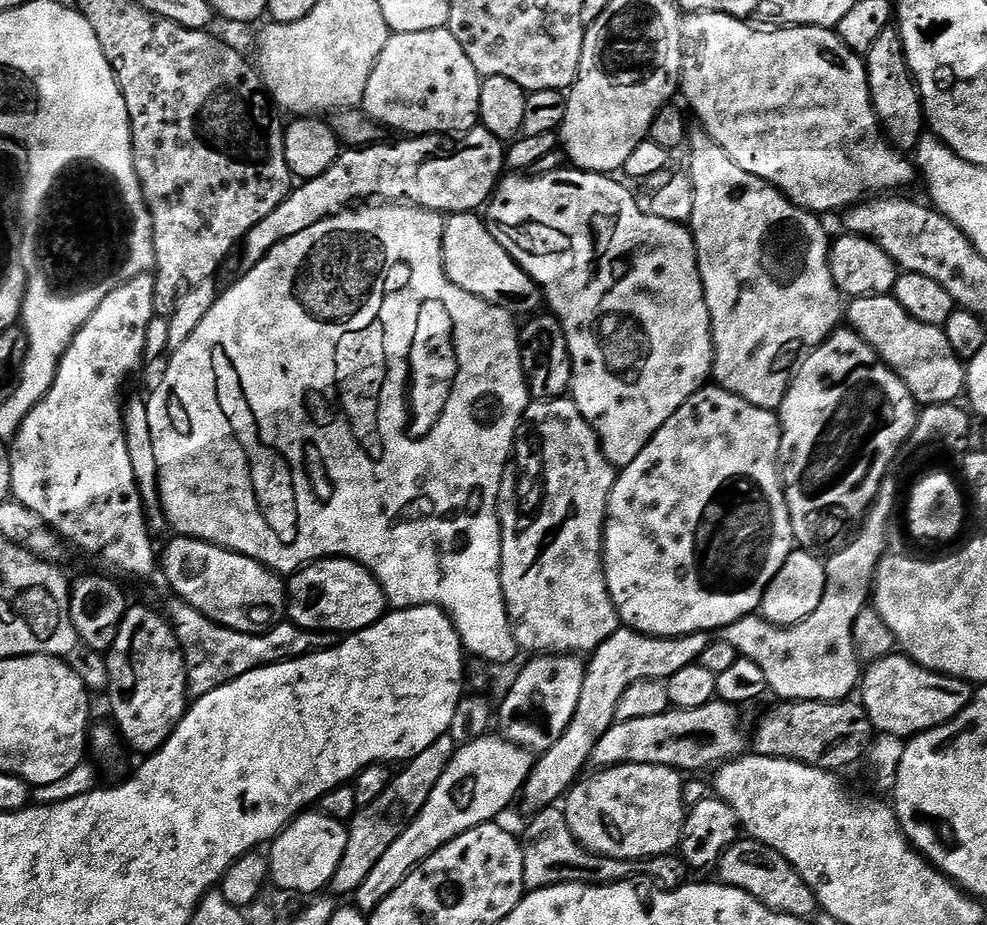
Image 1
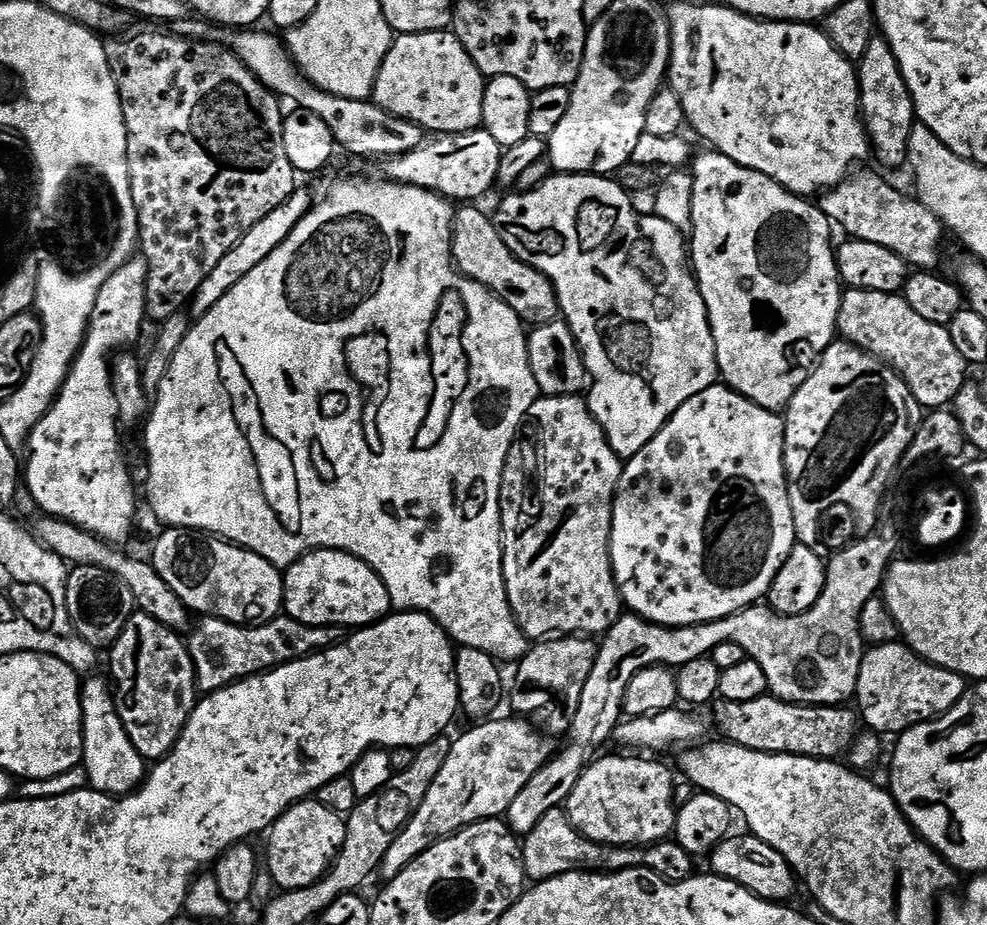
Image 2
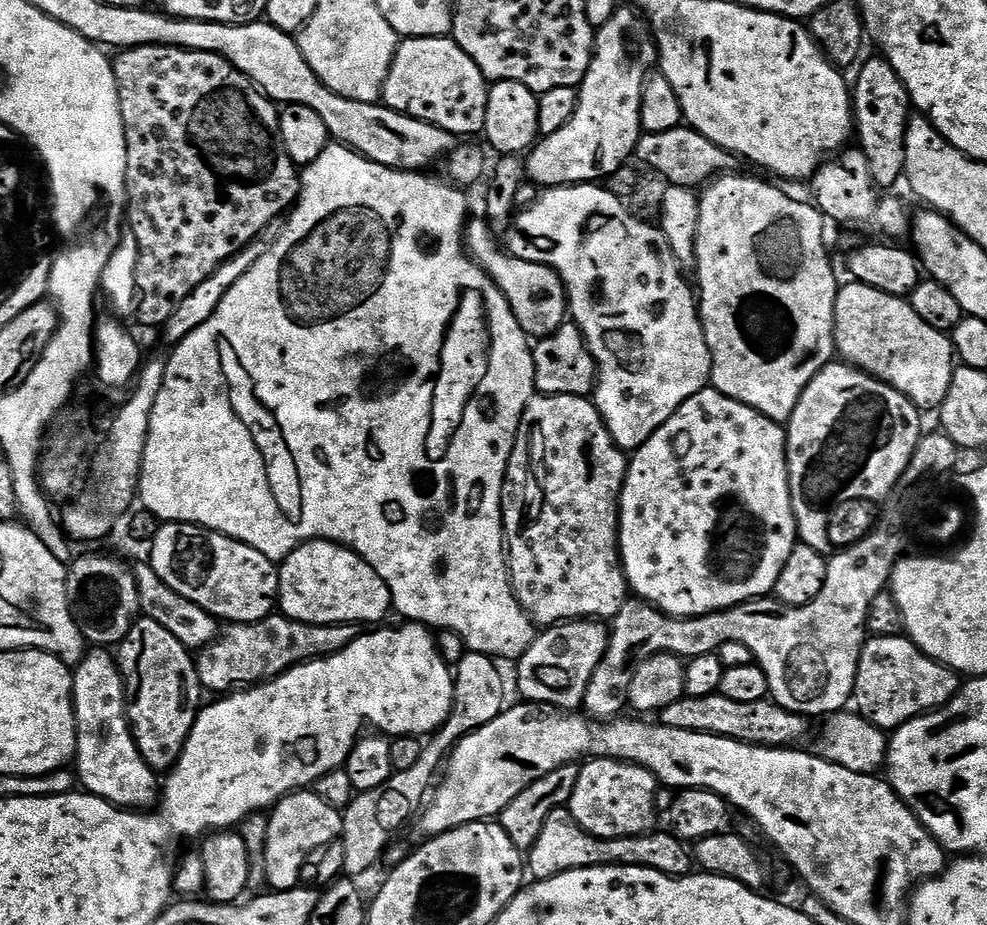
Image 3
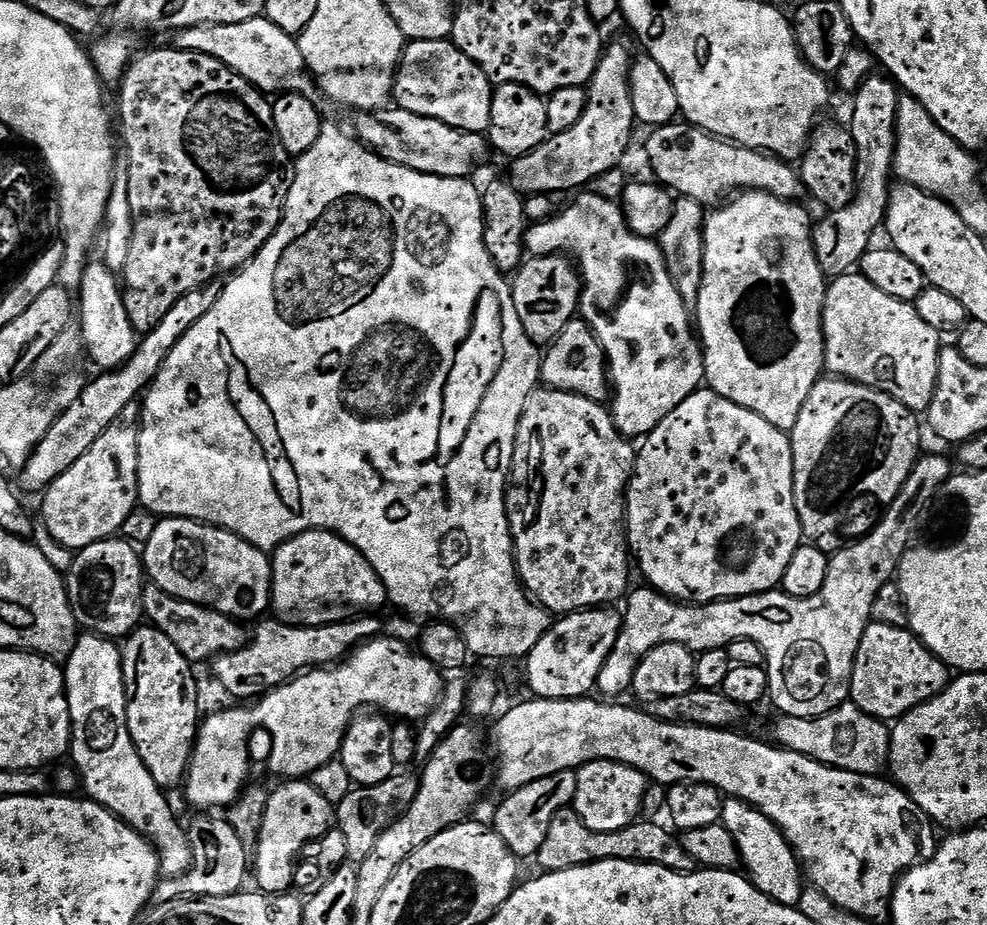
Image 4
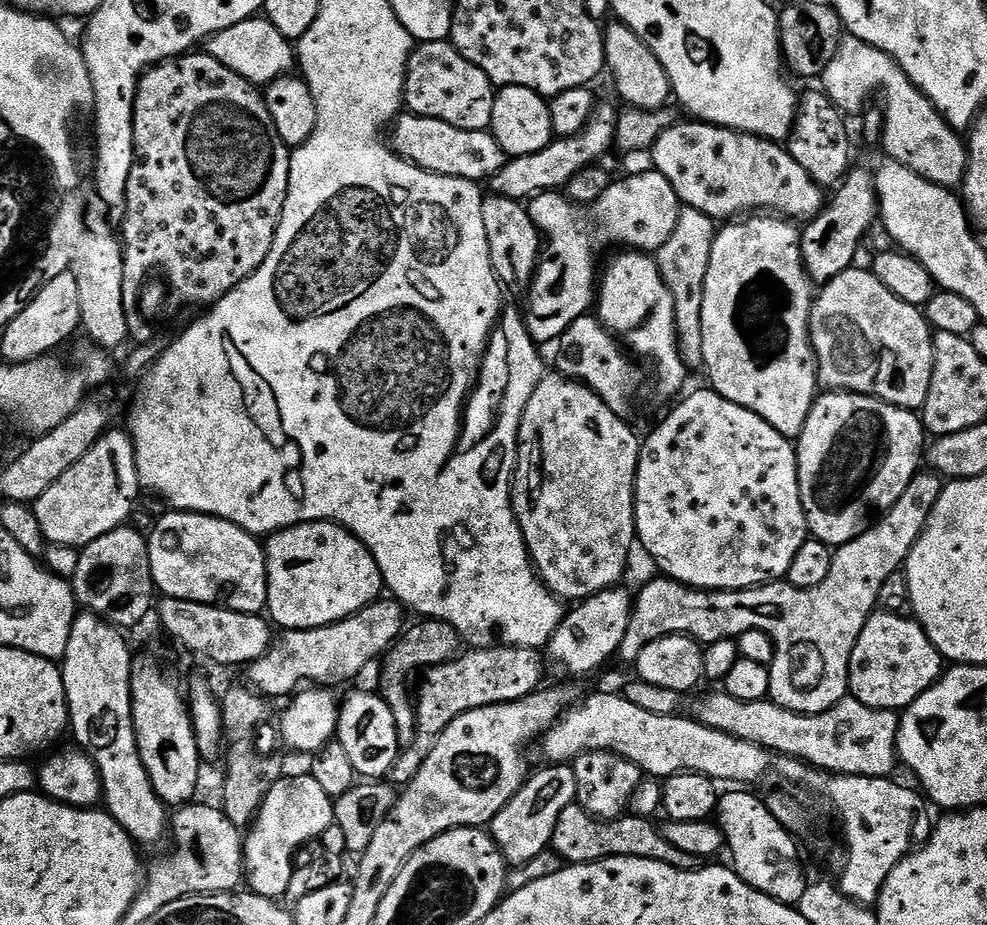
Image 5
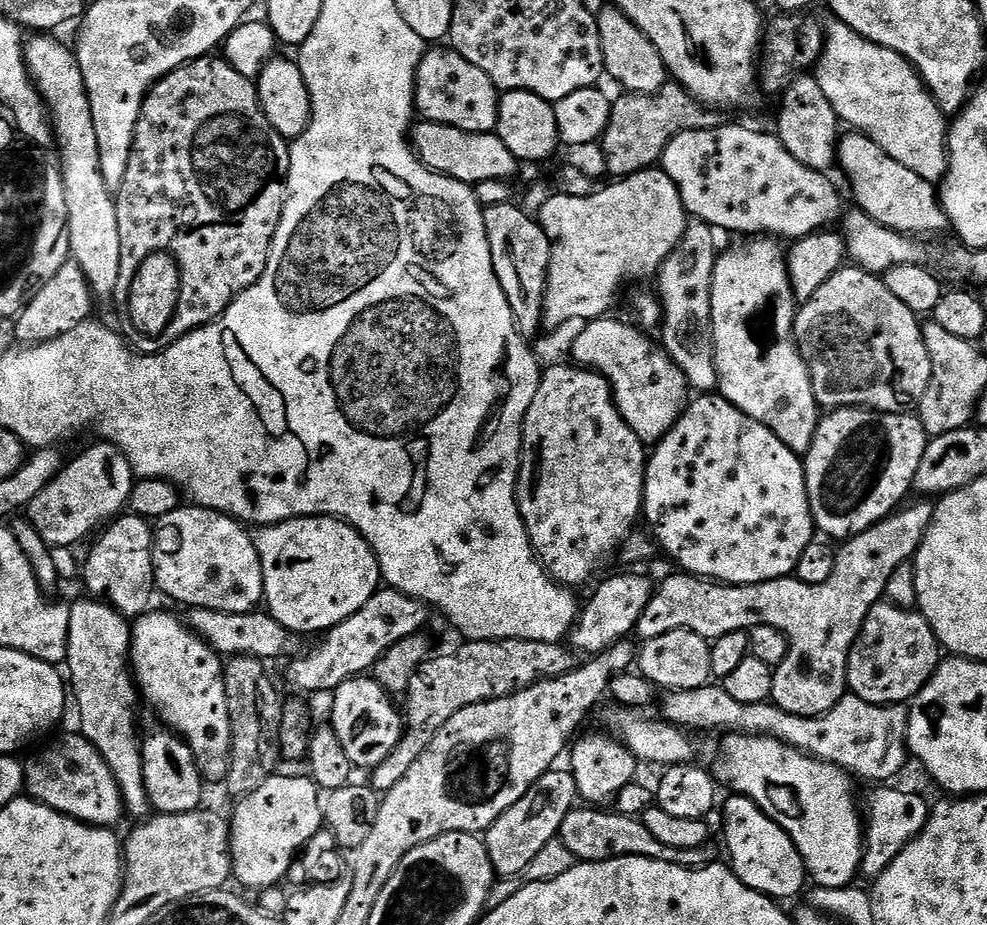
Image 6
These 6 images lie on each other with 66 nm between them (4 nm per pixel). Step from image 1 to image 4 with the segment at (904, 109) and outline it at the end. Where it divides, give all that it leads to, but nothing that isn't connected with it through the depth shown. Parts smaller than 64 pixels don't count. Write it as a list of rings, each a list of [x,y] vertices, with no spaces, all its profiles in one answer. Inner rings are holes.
[[[870,74],[855,89],[852,100],[852,124],[850,131],[854,138],[856,151],[856,197],[844,208],[827,213],[824,221],[817,223],[812,230],[812,241],[818,262],[822,266],[825,277],[835,278],[847,276],[859,265],[860,259],[873,247],[876,231],[881,231],[888,214],[888,198],[894,187],[894,165],[896,163],[896,123],[898,122],[898,106],[900,105],[901,89],[895,80],[887,75]]]

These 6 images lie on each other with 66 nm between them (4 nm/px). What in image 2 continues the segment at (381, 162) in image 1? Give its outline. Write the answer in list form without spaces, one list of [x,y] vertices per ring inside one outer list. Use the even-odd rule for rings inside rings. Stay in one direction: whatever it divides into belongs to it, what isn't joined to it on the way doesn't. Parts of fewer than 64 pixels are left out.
[[[483,130],[444,134],[401,156],[385,159],[383,175],[393,184],[409,184],[425,188],[428,192],[437,192],[449,202],[476,202],[479,196],[493,191],[501,151],[500,144]],[[304,186],[297,187],[296,192],[290,194],[286,202],[282,202],[282,206],[270,210],[266,218],[261,218],[255,226],[250,226],[250,230],[246,230],[246,234],[236,243],[234,250],[230,250],[230,254],[226,254],[226,258],[222,258],[222,262],[214,266],[206,282],[198,286],[196,295],[190,301],[193,317],[205,316],[217,302],[226,298],[226,294],[230,294],[230,290],[234,290],[234,286],[238,286],[238,282],[242,282],[242,278],[246,278],[246,274],[250,274],[250,270],[254,270],[254,266],[266,262],[266,258],[270,258],[270,254],[274,254],[274,250],[278,250],[278,246],[282,246],[282,242],[290,238],[294,226],[302,222],[302,218],[311,210],[313,203],[314,197],[304,189]]]

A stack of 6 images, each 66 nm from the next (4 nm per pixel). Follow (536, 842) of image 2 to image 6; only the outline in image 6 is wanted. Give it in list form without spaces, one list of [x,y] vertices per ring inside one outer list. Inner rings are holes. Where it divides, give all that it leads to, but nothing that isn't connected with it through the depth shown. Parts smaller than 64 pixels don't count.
[[[596,806],[573,808],[570,814],[566,814],[558,838],[577,861],[589,864],[623,856],[641,856],[670,862],[674,866],[683,868],[703,868],[713,859],[711,847],[678,850],[674,846],[665,846],[662,842],[658,842],[658,838],[654,838],[654,834],[650,834],[650,830],[646,830],[643,819],[624,816],[615,810],[601,810]]]

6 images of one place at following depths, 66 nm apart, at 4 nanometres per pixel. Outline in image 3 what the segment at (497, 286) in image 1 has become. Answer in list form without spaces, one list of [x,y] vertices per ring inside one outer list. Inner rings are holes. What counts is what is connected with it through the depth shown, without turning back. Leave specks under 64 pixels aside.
[[[475,218],[467,221],[464,230],[466,251],[479,264],[480,269],[502,290],[506,302],[510,302],[510,310],[514,310],[514,318],[518,318],[518,326],[530,338],[553,336],[566,322],[568,311],[568,294],[564,291],[564,283],[560,275],[552,268],[538,262],[526,262],[502,250],[492,241],[493,229],[487,219]]]

